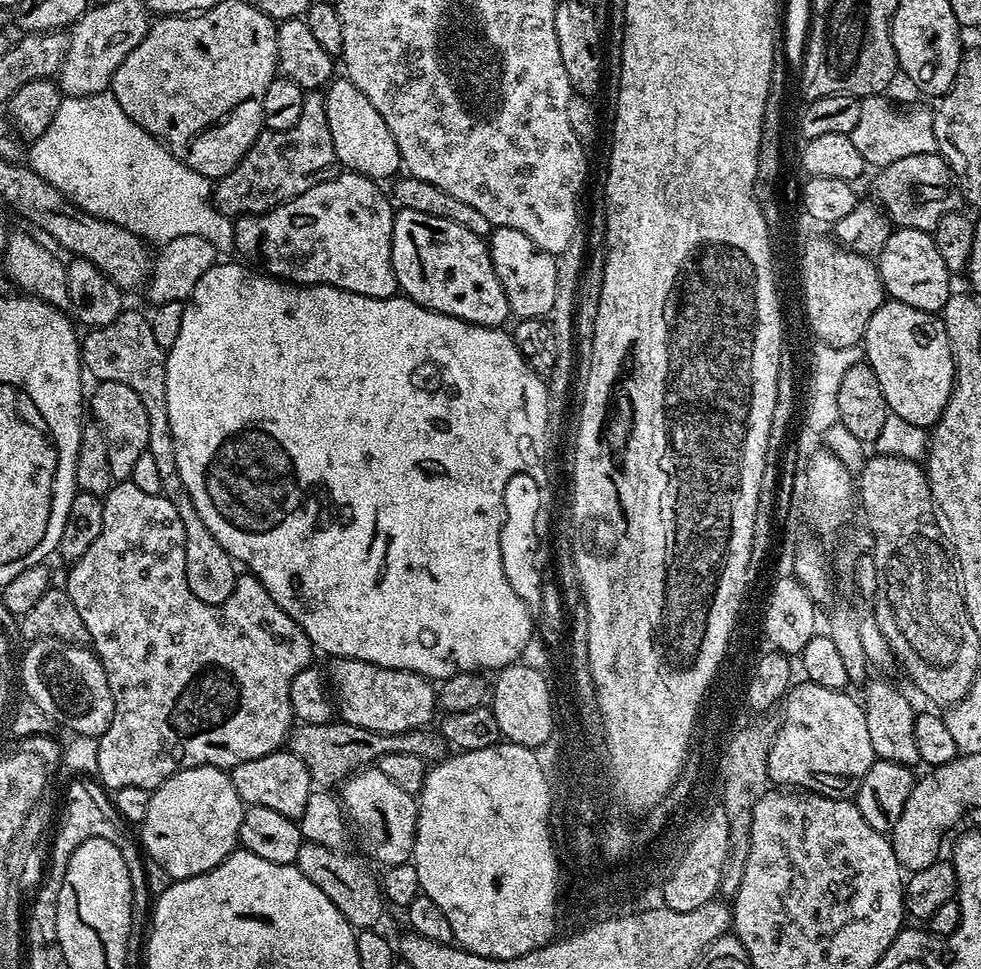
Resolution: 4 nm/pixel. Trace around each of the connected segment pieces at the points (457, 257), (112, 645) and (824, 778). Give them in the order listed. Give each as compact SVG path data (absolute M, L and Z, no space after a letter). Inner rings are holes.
M401 207L392 217L392 269L399 291L431 312L441 312L487 328L499 328L510 320L506 294L502 282L498 282L494 274L485 237L470 234L470 230L462 230L455 222L446 222L446 218L433 218L430 214L418 214L413 208Z
M121 480L113 483L103 501L102 534L98 534L98 538L90 545L90 550L86 550L86 554L82 554L82 558L69 567L72 569L68 572L68 584L66 583L66 590L70 598L74 598L74 607L78 610L78 615L82 617L82 622L86 622L86 630L90 630L91 647L104 668L106 682L114 697L112 721L97 742L98 762L95 775L109 790L126 786L155 790L175 772L187 768L231 770L242 762L250 762L254 758L281 751L294 727L290 682L294 674L313 663L314 645L308 639L308 635L301 630L298 622L294 622L294 618L290 618L290 614L286 614L276 605L260 579L251 574L237 575L236 588L230 594L230 598L226 598L226 602L207 604L194 598L186 582L186 534L182 518L178 518L178 510L174 510L174 506L162 494L145 494L143 490L138 490L138 486L134 486L131 480Z
M800 682L789 691L783 705L784 717L779 717L776 736L768 759L768 778L773 785L787 786L818 796L848 798L856 791L858 781L870 770L876 759L870 746L870 730L866 730L866 714L861 701L844 690Z

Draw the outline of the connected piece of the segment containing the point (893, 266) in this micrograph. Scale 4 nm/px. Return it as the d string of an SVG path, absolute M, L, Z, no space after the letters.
M896 228L878 257L880 277L889 297L923 312L939 313L950 295L950 273L931 235L917 228Z

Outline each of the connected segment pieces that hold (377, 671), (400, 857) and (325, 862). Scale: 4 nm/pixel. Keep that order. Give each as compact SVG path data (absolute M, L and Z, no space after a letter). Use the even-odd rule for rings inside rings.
M345 656L333 659L331 663L332 665L326 668L326 680L334 693L334 704L343 723L353 724L362 730L374 730L378 734L402 734L410 730L428 728L432 715L438 712L437 689L433 681L420 676L417 672L387 668L370 662L351 660Z
M365 766L352 773L342 785L342 807L349 817L360 827L366 843L372 847L380 866L406 864L412 859L416 827L418 826L417 797L406 794L395 782L390 782L382 774L379 766ZM353 816L353 817L352 817Z
M306 842L298 850L295 865L302 875L314 882L314 886L318 886L318 890L322 890L322 894L326 894L326 898L330 898L330 902L334 902L334 906L338 906L342 918L346 918L346 922L351 924L353 929L375 929L379 925L376 923L384 916L386 901L380 891L377 877L368 873L367 866L358 857L347 856L348 854L344 850L335 852L326 846Z

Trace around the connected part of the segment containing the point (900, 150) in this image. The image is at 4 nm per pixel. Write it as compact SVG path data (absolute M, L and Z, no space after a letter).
M865 96L860 103L858 123L854 126L851 138L858 154L869 166L882 169L899 158L912 154L932 153L938 149L934 136L933 113L928 109L914 108L904 112L896 110L885 97Z

